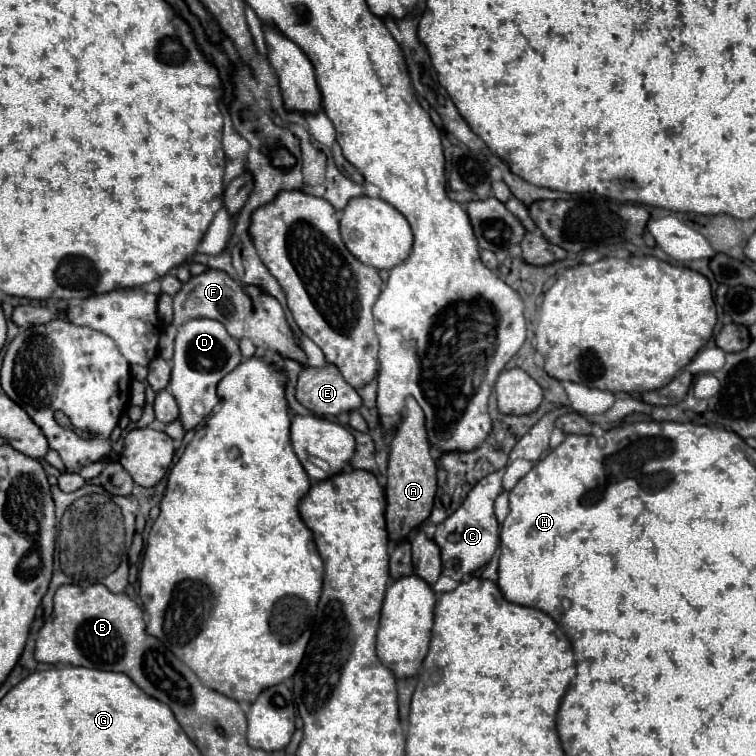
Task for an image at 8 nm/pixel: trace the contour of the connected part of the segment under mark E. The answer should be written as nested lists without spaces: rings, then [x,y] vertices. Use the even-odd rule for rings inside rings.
[[[332,364],[322,370],[304,368],[296,382],[296,400],[320,416],[350,412],[362,404],[356,390]]]

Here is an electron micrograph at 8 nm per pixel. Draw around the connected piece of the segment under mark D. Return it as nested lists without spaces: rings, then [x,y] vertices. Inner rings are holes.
[[[200,318],[180,326],[176,334],[176,346],[174,346],[174,358],[172,358],[172,378],[166,390],[176,398],[180,406],[180,422],[186,432],[196,428],[220,404],[216,386],[240,362],[242,362],[242,354],[240,354],[238,342],[230,338],[230,334],[220,322]]]

